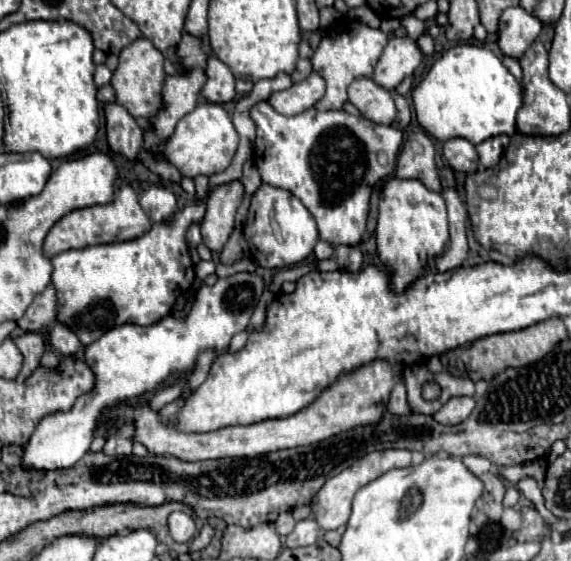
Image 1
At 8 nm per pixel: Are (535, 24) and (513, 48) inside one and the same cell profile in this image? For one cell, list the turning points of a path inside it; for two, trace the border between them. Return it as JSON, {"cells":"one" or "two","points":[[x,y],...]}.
{"cells":"one","points":[[515,23]]}

